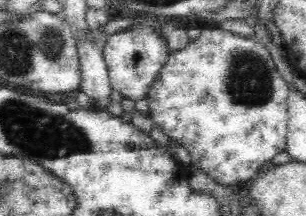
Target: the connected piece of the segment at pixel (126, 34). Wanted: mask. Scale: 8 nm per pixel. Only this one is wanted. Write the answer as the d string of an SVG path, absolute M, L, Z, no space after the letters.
M141 26L106 37L103 54L112 89L122 93L126 99L137 102L146 97L170 52L164 37L152 32L152 28Z

